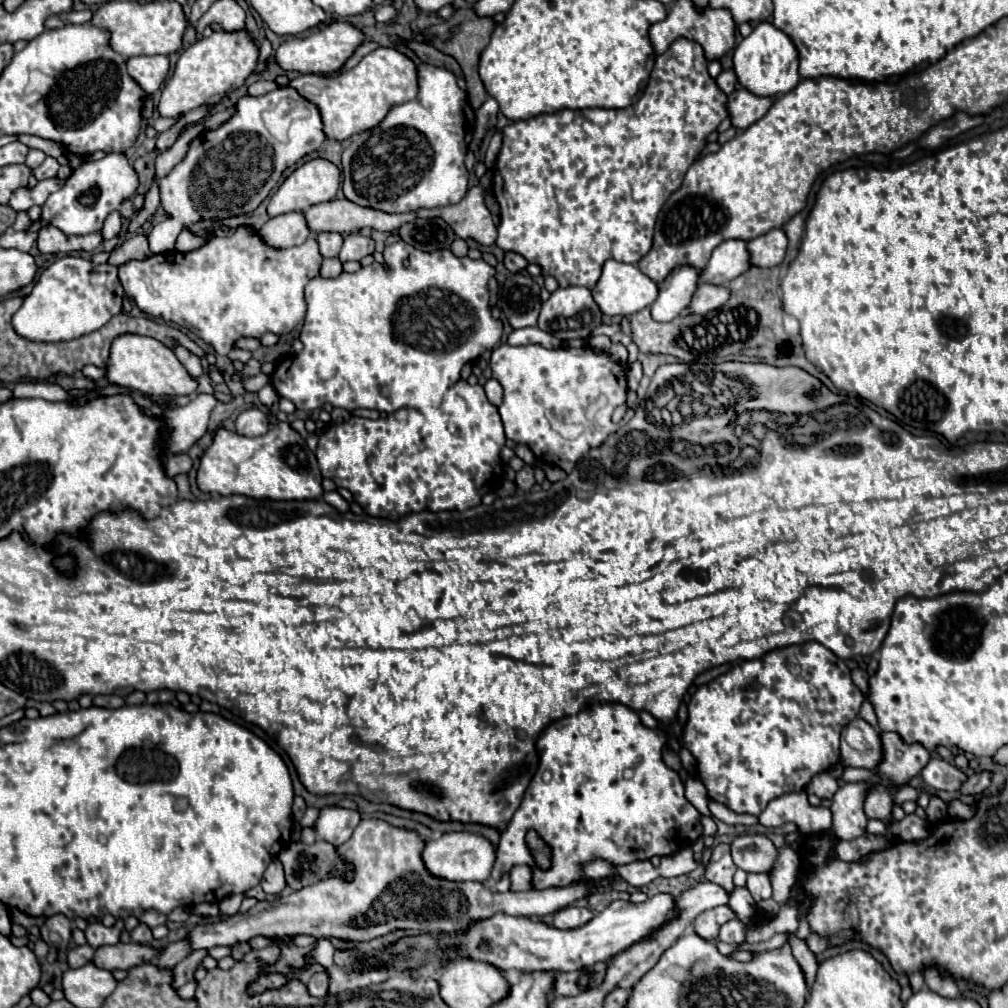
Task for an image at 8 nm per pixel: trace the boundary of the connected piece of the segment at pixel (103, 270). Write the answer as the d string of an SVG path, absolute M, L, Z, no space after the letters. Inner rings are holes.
M62 256L42 270L32 292L26 296L22 308L14 314L14 330L40 342L60 342L90 334L102 328L112 316L122 312L124 288L118 280L118 266L92 264L82 256Z

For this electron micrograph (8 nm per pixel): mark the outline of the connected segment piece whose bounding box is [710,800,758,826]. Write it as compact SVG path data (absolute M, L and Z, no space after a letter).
M710 802L710 812L714 818L726 822L726 824L744 824L744 826L752 826L752 824L758 824L758 816L750 816L750 814L738 814L738 812L732 812L728 806L720 804L720 802Z

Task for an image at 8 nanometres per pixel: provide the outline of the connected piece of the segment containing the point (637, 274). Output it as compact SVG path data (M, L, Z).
M608 260L602 268L602 276L598 284L592 290L592 296L606 316L616 316L616 314L632 316L634 312L640 312L642 308L654 304L654 300L658 298L658 286L644 272L640 272L638 266Z

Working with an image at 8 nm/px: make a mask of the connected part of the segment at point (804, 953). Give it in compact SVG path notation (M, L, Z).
M790 938L790 946L792 946L792 952L794 952L794 958L798 960L804 976L806 976L806 984L814 984L814 976L816 976L816 970L818 970L818 962L814 958L814 954L808 950L808 946L804 944L804 940L800 938Z

